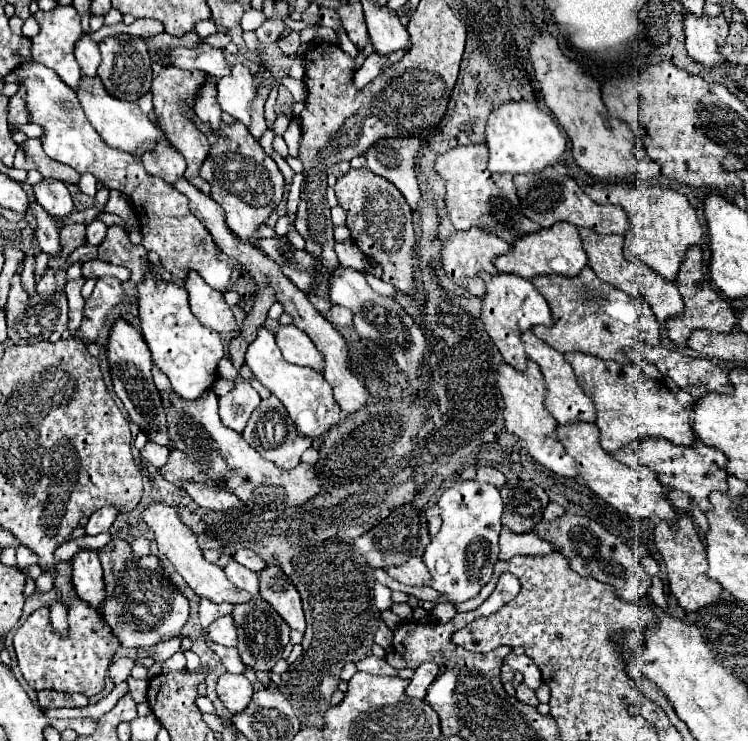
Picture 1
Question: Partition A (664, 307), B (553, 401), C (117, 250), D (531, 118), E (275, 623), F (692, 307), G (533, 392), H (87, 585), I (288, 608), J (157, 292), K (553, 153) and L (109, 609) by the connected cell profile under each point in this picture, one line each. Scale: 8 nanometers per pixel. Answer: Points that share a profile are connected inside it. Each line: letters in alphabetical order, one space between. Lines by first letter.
A
B
C
D K
E
F
G
H
I
J
L

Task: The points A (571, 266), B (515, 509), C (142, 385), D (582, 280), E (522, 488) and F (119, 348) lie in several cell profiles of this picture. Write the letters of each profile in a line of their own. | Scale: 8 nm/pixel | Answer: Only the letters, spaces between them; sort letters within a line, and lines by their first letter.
A
B E
C F
D

